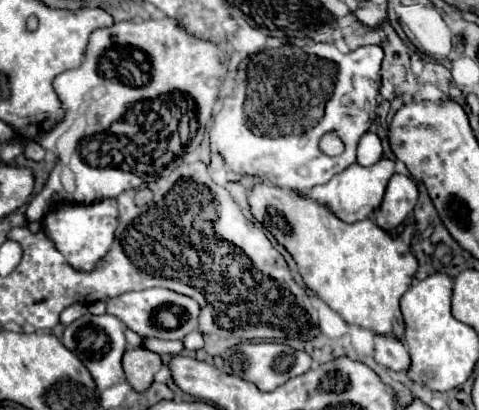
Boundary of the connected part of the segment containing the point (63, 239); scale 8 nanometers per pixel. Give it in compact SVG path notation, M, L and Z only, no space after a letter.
M102 199L90 205L56 203L42 219L42 225L44 225L46 237L54 243L54 247L66 257L66 261L72 267L80 271L94 271L114 243L114 231L118 227L116 199Z

